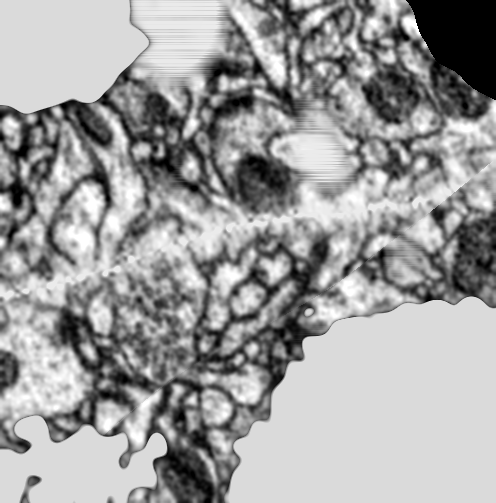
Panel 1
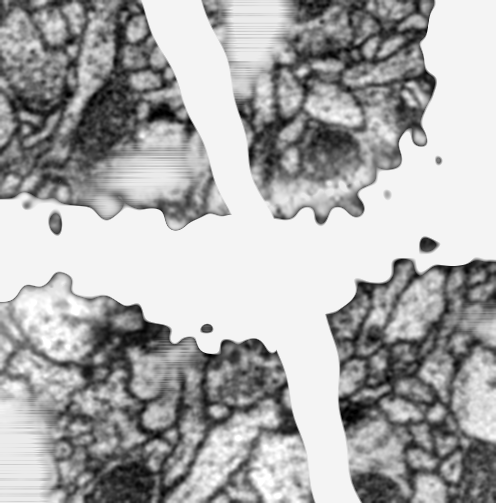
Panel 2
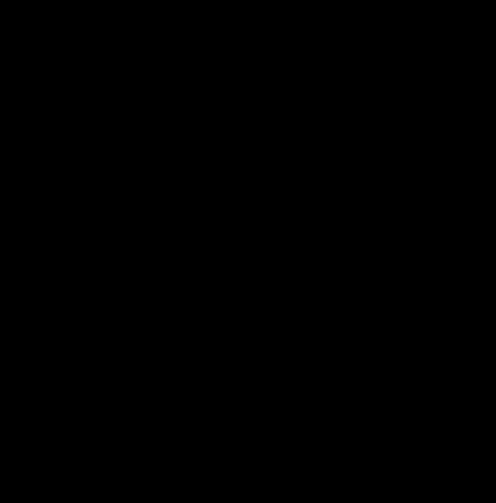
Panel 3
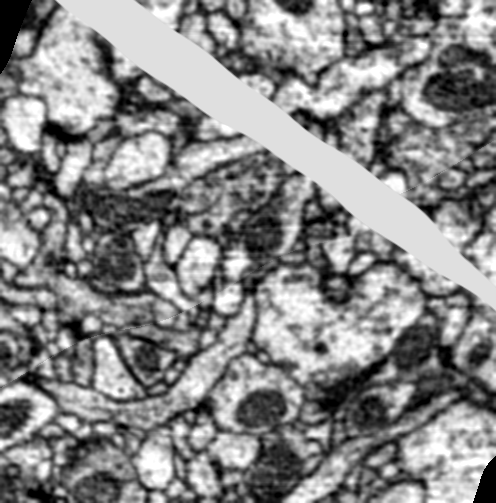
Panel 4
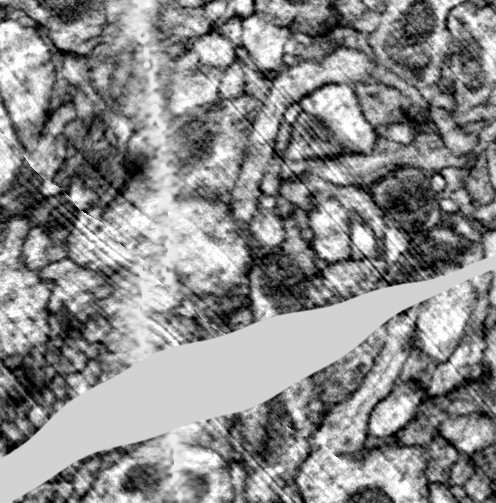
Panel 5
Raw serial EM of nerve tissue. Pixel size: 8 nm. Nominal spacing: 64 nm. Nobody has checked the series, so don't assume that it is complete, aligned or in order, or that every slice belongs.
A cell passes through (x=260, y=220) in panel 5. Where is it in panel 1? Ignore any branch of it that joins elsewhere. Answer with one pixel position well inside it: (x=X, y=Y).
(x=249, y=298)

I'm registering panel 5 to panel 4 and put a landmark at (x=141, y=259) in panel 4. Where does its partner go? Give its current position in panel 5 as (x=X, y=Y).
(x=388, y=217)

